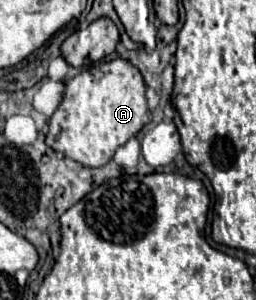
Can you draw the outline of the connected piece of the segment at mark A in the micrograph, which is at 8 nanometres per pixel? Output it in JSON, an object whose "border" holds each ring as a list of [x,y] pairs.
{"border":[[[125,59],[101,61],[95,67],[81,71],[77,77],[69,79],[65,83],[63,101],[59,103],[57,111],[49,119],[49,131],[45,135],[45,143],[51,149],[63,153],[65,157],[69,157],[85,167],[101,167],[113,157],[117,147],[125,145],[147,123],[149,123],[149,109],[147,109],[147,99],[145,99],[145,81],[143,81],[139,69]]]}

